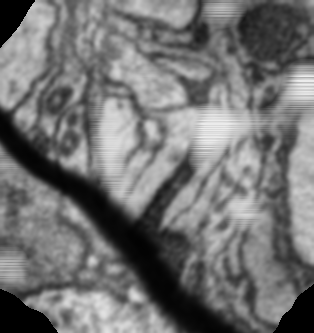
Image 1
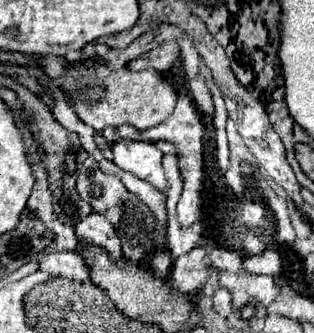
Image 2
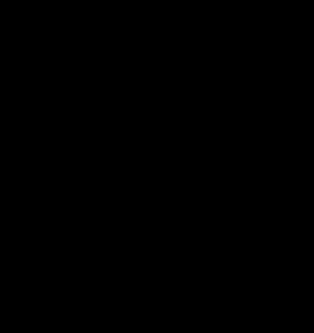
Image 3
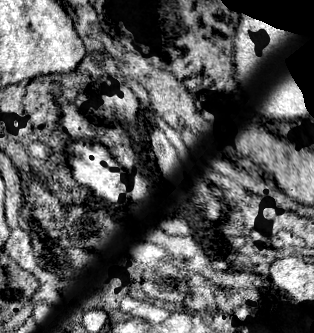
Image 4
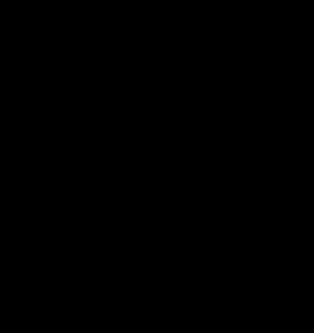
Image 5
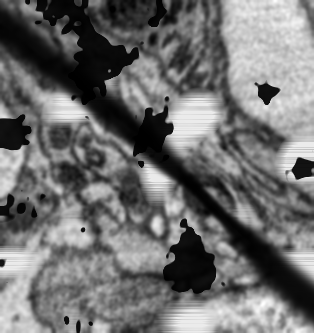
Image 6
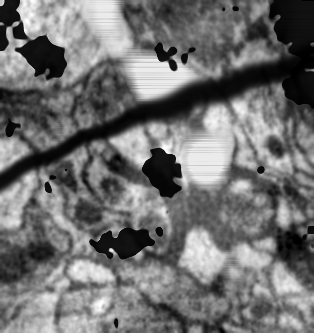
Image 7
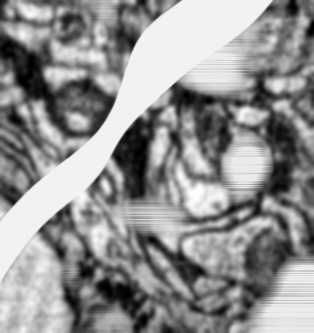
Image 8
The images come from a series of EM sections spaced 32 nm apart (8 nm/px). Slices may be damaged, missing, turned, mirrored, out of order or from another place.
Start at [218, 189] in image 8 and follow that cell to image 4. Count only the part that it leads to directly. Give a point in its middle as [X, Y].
[94, 167]

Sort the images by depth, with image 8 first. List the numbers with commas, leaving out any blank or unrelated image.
8, 2, 6, 1, 7, 4

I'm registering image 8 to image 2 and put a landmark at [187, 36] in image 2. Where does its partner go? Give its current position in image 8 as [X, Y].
[184, 297]

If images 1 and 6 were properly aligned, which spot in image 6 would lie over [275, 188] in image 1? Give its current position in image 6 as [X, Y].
[226, 115]

